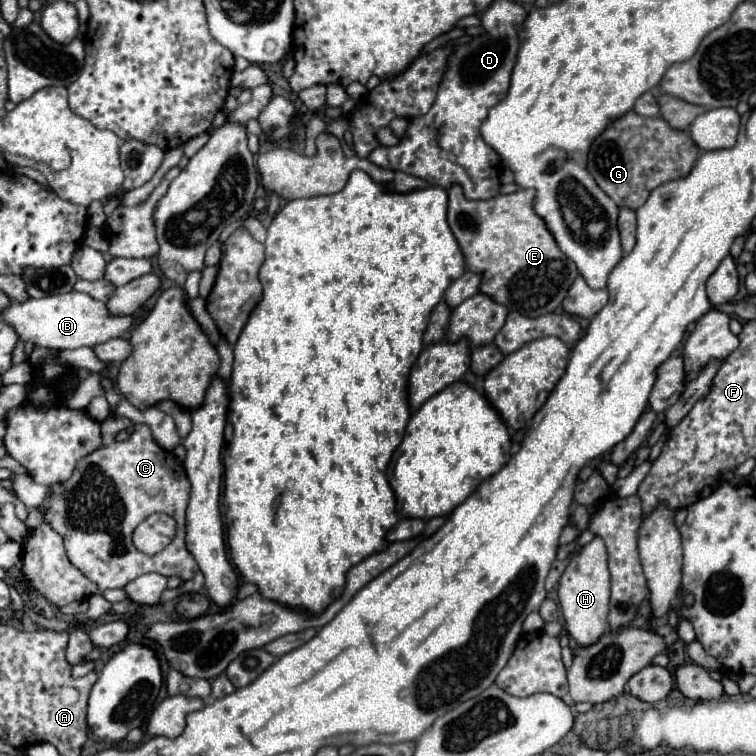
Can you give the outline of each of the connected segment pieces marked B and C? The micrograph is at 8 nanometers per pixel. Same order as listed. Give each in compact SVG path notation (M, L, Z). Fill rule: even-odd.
M71 291L71 293L63 293L57 297L43 297L43 299L29 299L25 303L11 303L9 309L5 309L3 319L13 325L13 329L17 331L21 341L29 341L33 345L39 347L51 347L51 349L77 349L77 347L93 347L99 343L105 343L109 339L115 337L123 337L131 325L133 325L133 317L109 317L109 313L105 313L105 303L97 301L85 293L79 291Z
M105 419L101 421L101 435L103 445L91 453L89 457L81 459L71 475L69 481L53 485L51 495L43 501L45 509L45 521L65 539L65 549L71 559L71 563L101 591L113 589L113 587L125 587L129 581L137 579L145 573L161 573L161 575L179 575L183 581L191 579L199 567L195 557L187 551L185 545L185 509L189 503L189 479L181 461L175 459L175 455L167 449L161 449L147 425L131 425L129 419ZM131 429L129 437L125 441L115 441L117 433ZM149 513L167 513L177 521L177 535L171 541L169 547L165 547L157 555L145 555L133 547L131 535L135 527L141 523L141 519L149 517Z

